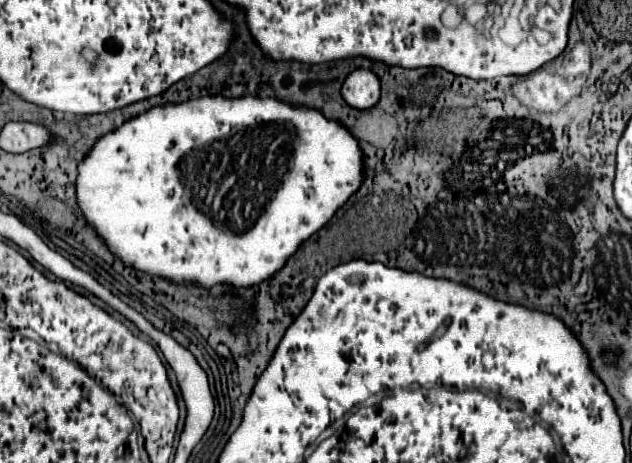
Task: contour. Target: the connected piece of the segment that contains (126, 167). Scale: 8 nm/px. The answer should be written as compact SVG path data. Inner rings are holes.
M217 93L217 95L201 95L195 99L187 99L183 103L153 107L151 111L131 117L121 127L99 137L95 145L85 153L85 157L77 163L75 195L87 225L105 243L105 247L125 263L125 267L133 271L141 271L151 277L163 277L171 285L187 285L187 287L193 285L199 289L227 285L233 289L245 289L273 279L295 255L299 245L305 243L319 229L323 229L329 223L329 219L337 213L337 209L341 209L349 201L349 197L359 191L365 179L363 159L365 159L363 149L359 147L359 141L355 139L355 135L351 135L351 131L337 119L327 119L319 109L313 109L307 105L293 105L275 97L243 95L243 97L231 99ZM237 167L245 167L243 169L245 179L241 177L241 185L237 181Z

